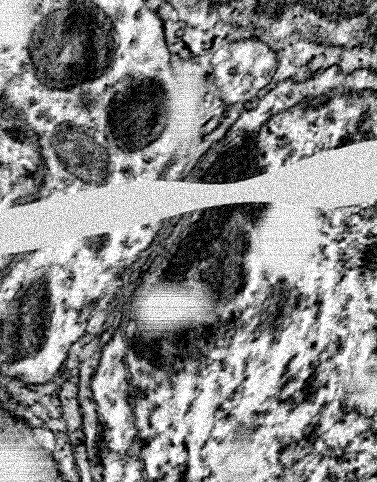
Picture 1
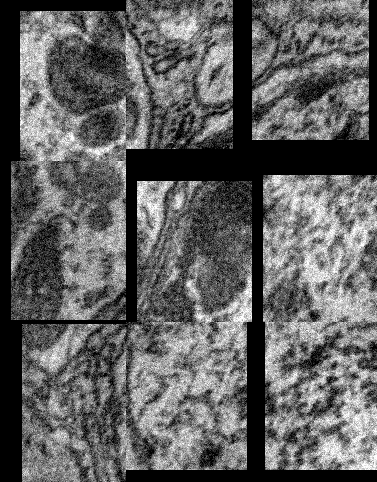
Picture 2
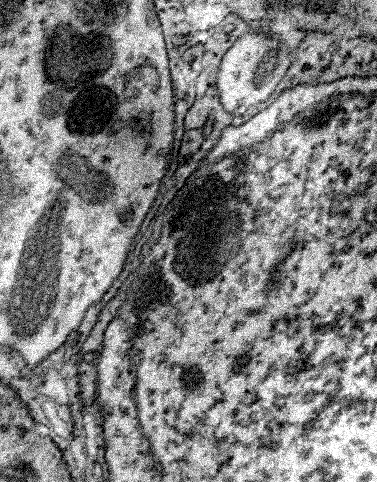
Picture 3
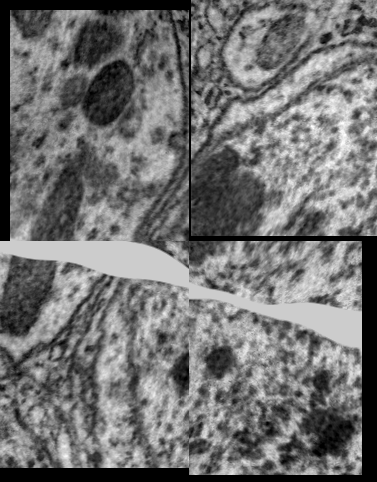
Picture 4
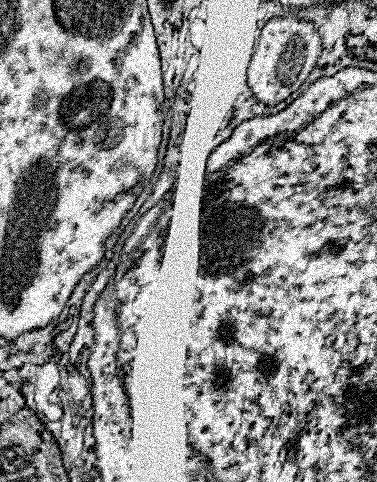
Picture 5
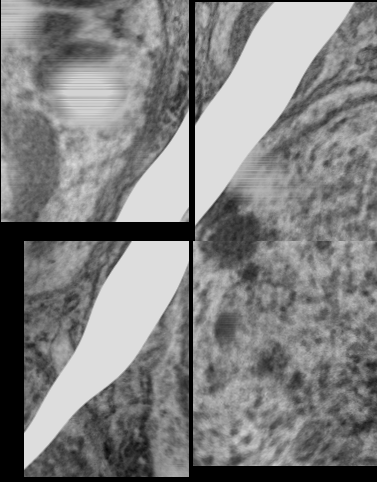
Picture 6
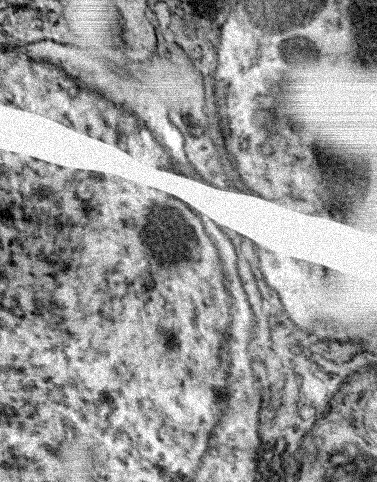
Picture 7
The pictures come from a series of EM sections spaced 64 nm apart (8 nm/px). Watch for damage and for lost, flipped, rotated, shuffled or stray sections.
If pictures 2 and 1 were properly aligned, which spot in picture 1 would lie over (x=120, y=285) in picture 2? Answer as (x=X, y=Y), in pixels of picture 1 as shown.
(x=104, y=293)

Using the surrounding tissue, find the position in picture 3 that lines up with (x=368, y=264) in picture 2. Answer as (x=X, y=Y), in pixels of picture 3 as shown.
(x=363, y=246)

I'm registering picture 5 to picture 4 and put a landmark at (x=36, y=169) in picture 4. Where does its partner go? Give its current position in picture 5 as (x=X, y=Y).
(x=6, y=179)

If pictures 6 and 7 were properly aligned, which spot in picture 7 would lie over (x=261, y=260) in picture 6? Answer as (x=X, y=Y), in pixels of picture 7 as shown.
(x=135, y=269)

